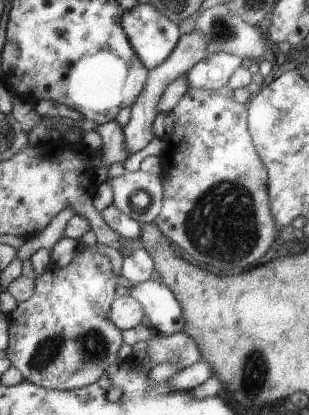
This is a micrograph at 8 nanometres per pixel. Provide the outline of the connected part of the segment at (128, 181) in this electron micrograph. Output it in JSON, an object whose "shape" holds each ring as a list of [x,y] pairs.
{"shape":[[[141,169],[127,171],[117,178],[107,178],[114,192],[115,206],[141,226],[157,220],[165,200],[162,176]]]}

